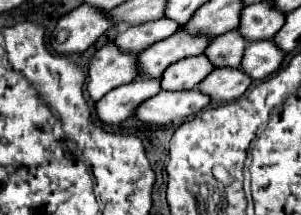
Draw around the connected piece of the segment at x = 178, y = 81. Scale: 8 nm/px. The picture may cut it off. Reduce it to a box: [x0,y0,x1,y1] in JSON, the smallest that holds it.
[161,56,215,90]

